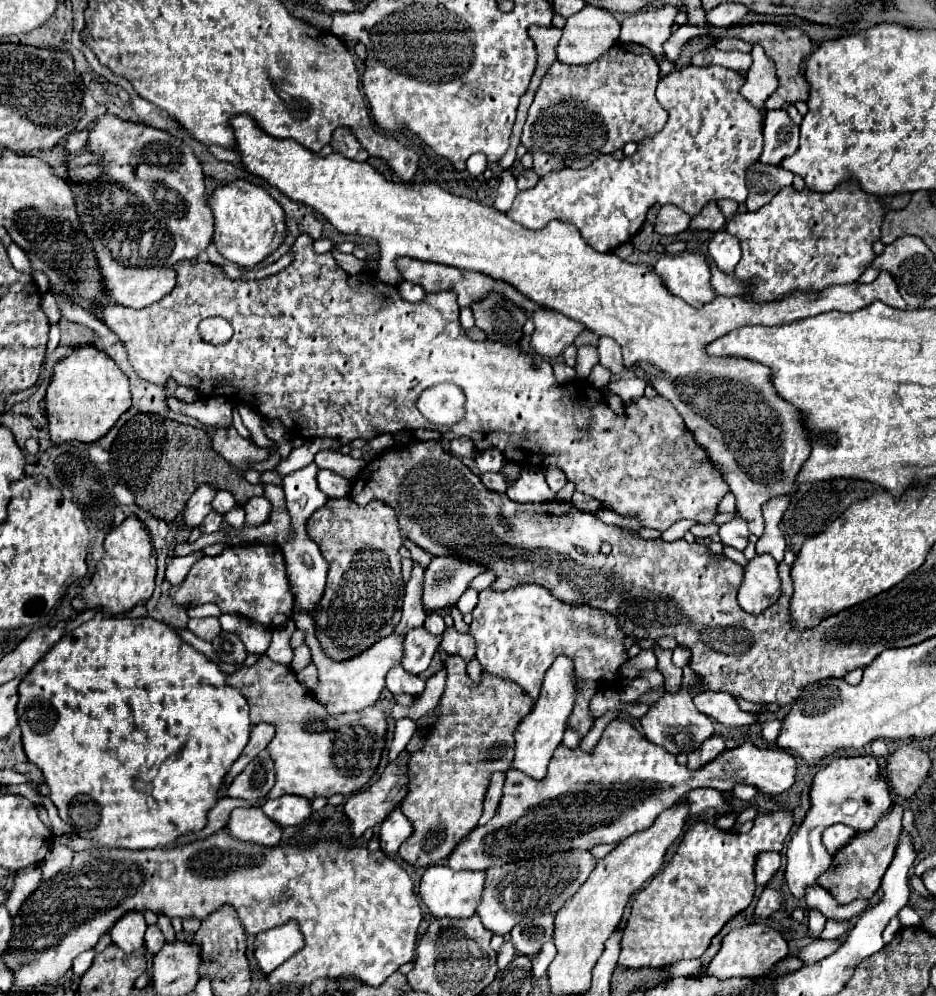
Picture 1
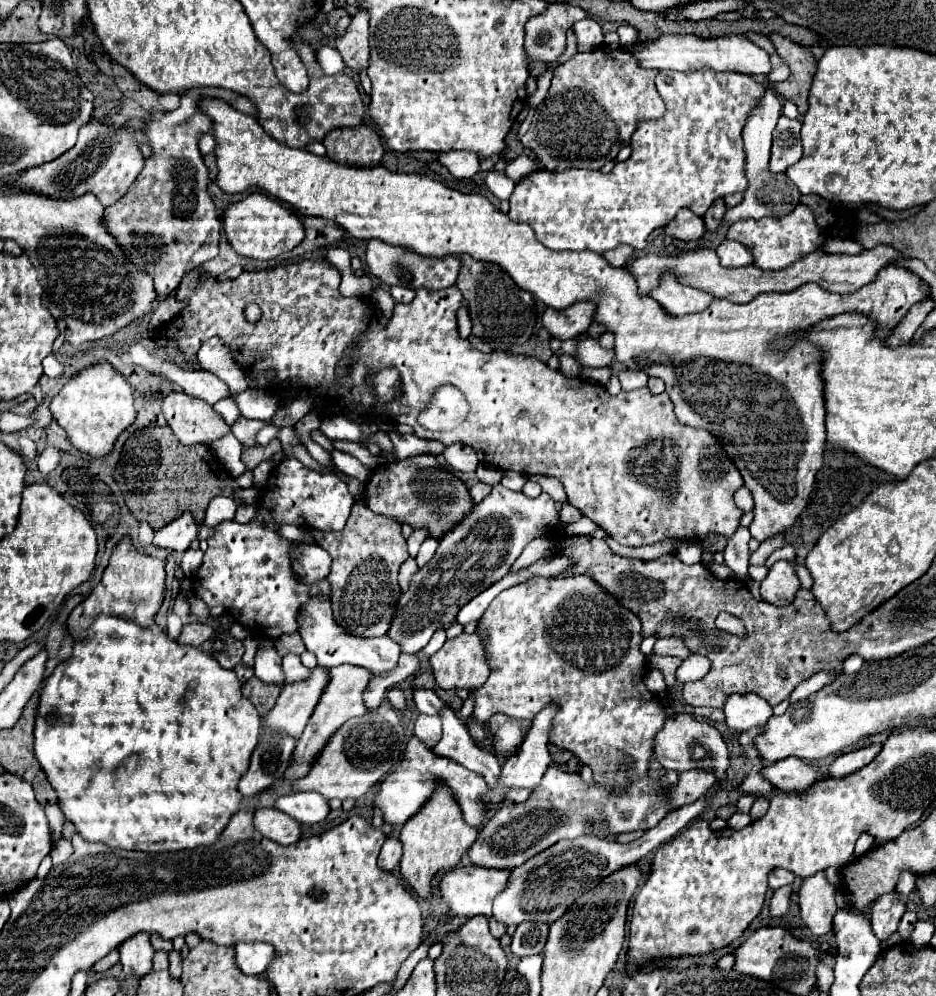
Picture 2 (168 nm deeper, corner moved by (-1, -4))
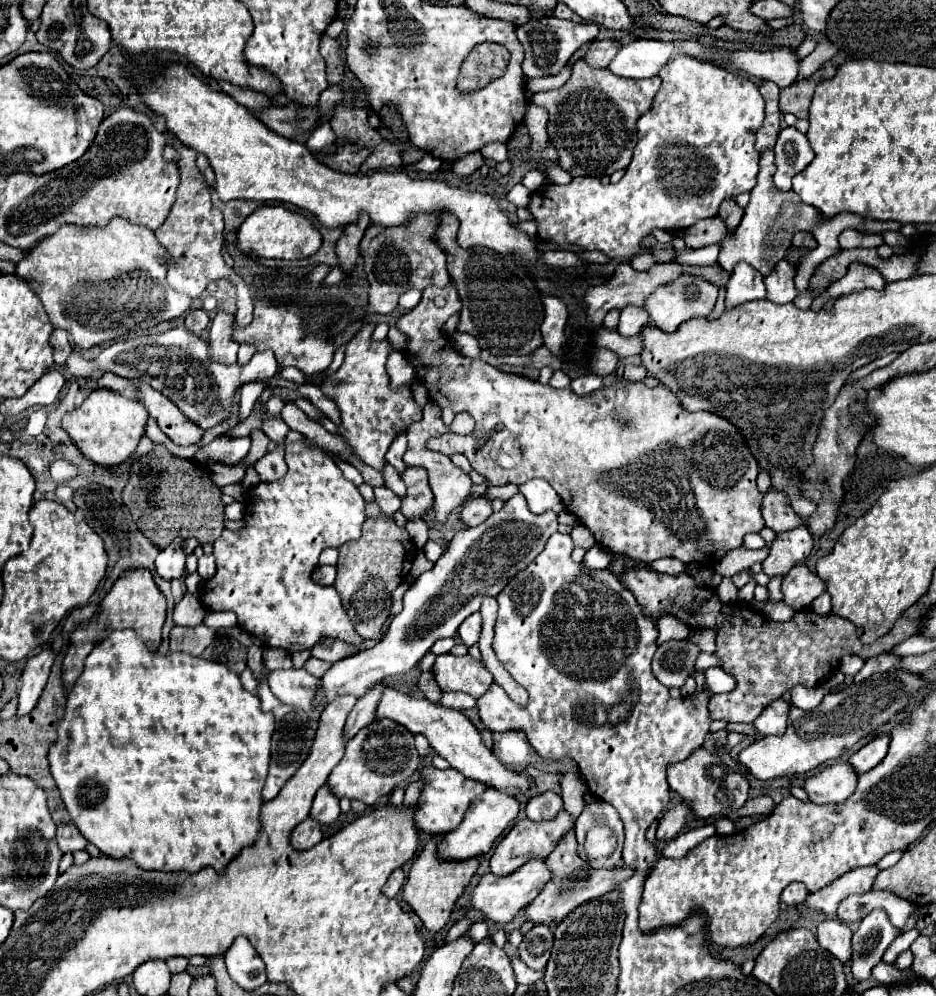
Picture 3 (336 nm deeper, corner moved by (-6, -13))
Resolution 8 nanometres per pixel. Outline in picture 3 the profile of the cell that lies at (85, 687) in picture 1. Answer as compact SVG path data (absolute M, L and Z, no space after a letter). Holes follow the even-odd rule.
M116 629L112 631L104 641L100 641L92 651L90 655L84 659L84 671L82 675L78 677L78 681L74 683L72 691L68 693L68 715L70 711L74 709L82 709L82 719L68 719L68 733L66 735L60 735L60 739L56 743L50 745L50 751L48 751L48 761L50 761L50 773L62 793L62 801L72 817L72 823L80 829L80 833L92 843L96 845L104 855L110 855L110 857L128 857L132 859L140 869L158 869L158 871L196 871L200 867L214 867L216 871L224 871L224 867L240 853L240 849L248 847L252 841L256 841L258 837L258 829L260 829L260 823L258 823L258 813L260 813L260 805L262 805L262 797L260 797L260 785L264 785L264 777L268 773L268 761L270 761L270 737L272 737L272 731L274 731L274 717L272 713L264 713L260 711L260 701L256 695L248 693L242 685L240 685L240 677L232 671L226 669L226 665L222 663L214 663L214 661L206 661L204 657L192 657L192 655L186 655L186 653L166 653L166 655L160 655L158 651L150 651L144 641L140 641L138 633L134 629Z

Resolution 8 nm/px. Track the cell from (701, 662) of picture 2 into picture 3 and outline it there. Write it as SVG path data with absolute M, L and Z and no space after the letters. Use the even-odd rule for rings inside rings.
M710 667L704 671L704 679L706 679L706 689L712 693L728 693L730 689L734 689L732 677L728 677L728 673L724 673L724 669L720 667Z

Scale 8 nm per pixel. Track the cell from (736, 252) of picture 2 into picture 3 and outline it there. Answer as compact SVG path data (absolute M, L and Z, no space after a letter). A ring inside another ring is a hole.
M746 261L736 263L726 287L726 307L740 305L744 301L764 299L764 297L766 297L766 287L762 281L762 273L756 271Z

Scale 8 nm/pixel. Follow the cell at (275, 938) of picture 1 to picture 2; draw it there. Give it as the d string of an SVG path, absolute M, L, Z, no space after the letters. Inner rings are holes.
M237 942L235 944L235 962L243 974L259 976L267 970L269 962L275 958L275 950L265 942Z

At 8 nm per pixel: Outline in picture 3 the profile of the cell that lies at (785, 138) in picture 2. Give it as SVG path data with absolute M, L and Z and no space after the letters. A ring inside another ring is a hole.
M786 127L780 131L774 153L776 153L774 185L782 191L788 191L792 189L792 177L798 175L814 159L814 153L808 145L806 135L800 133L796 127Z

